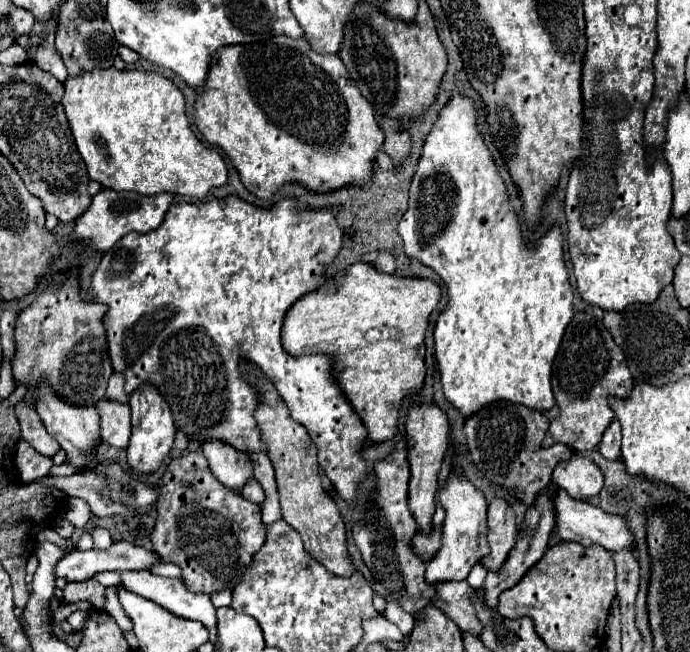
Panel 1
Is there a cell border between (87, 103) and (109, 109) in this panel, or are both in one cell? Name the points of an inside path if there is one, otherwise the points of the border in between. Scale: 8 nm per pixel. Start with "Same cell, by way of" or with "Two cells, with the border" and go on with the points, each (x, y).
Same cell, by way of (97, 116)

